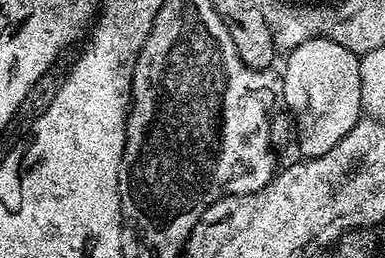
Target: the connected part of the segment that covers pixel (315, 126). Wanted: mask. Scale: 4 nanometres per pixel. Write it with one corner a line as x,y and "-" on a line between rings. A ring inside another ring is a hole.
324,36
296,46
286,58
283,96
295,121
295,144
304,159
321,157
362,117
360,57

